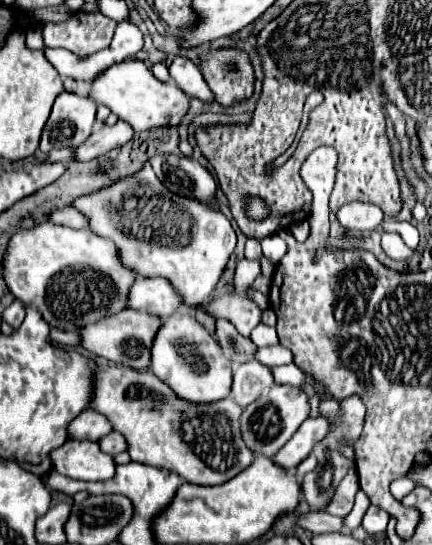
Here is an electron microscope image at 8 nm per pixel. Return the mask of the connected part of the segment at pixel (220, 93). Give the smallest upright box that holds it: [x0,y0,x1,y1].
[201,51,253,107]

